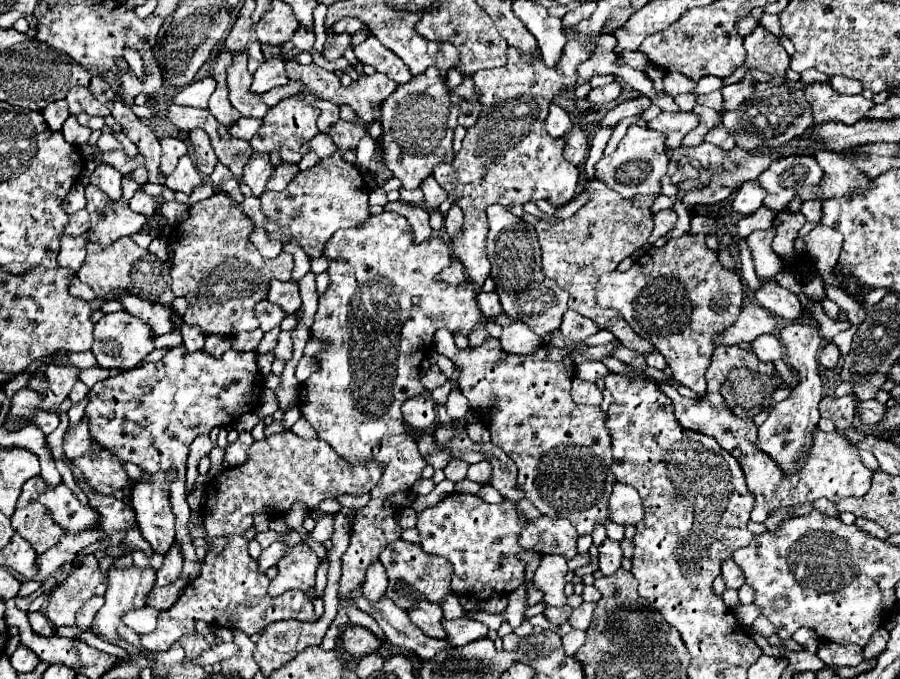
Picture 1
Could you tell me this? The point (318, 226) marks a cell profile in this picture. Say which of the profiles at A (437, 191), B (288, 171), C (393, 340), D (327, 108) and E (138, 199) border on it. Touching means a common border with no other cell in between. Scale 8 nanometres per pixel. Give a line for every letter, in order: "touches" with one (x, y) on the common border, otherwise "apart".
A: apart
B: touches (285, 186)
C: touches (343, 228)
D: touches (332, 125)
E: apart

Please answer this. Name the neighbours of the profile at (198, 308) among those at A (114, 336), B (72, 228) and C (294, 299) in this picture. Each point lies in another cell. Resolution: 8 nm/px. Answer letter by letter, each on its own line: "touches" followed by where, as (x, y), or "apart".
A: apart
B: apart
C: touches (274, 279)

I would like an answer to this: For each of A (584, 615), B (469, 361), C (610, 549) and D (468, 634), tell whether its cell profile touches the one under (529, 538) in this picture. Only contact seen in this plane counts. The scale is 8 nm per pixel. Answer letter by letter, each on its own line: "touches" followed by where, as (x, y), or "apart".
A: apart
B: touches (564, 518)
C: apart
D: apart

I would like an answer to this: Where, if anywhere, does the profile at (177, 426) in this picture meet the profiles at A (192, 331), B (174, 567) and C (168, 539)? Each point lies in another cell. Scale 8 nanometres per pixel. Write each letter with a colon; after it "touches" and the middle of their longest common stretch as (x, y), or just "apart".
A: touches (189, 350)
B: touches (180, 550)
C: touches (169, 494)

